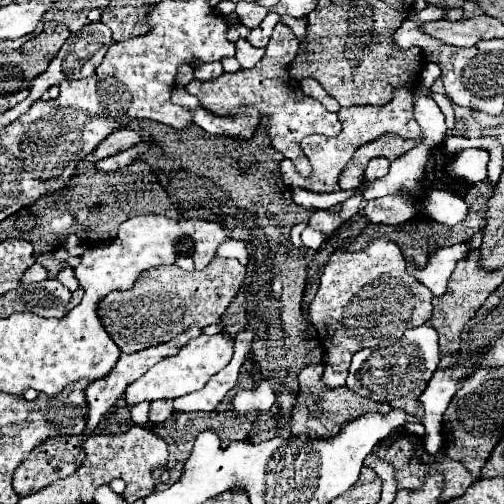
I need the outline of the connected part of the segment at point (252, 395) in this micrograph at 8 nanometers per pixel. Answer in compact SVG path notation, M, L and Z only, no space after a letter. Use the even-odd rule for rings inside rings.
M260 380L251 390L239 390L231 400L233 412L237 416L249 414L249 412L269 412L273 402L275 402L275 392L267 380Z

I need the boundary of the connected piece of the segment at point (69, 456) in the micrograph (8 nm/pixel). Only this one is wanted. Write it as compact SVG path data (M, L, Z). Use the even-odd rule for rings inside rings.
M59 436L59 438L53 438L45 444L39 444L33 448L33 452L17 466L15 474L13 474L13 488L15 488L15 494L19 498L23 496L29 496L41 488L45 488L47 484L59 480L59 478L65 478L69 476L71 472L75 472L75 468L83 462L83 452L81 452L81 438L79 436Z

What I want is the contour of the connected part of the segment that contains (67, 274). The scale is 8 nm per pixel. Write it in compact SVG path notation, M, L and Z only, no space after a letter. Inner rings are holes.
M66 267L57 274L57 278L73 292L73 290L77 290L79 288L79 284L77 284L77 278L75 278L74 269L71 267Z

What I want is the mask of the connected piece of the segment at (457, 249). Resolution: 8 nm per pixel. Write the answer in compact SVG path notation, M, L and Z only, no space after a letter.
M455 244L455 246L443 246L435 250L423 268L417 268L413 262L407 262L407 272L415 276L423 286L427 286L433 296L441 296L447 290L447 280L457 264L465 254L469 252L467 244Z

